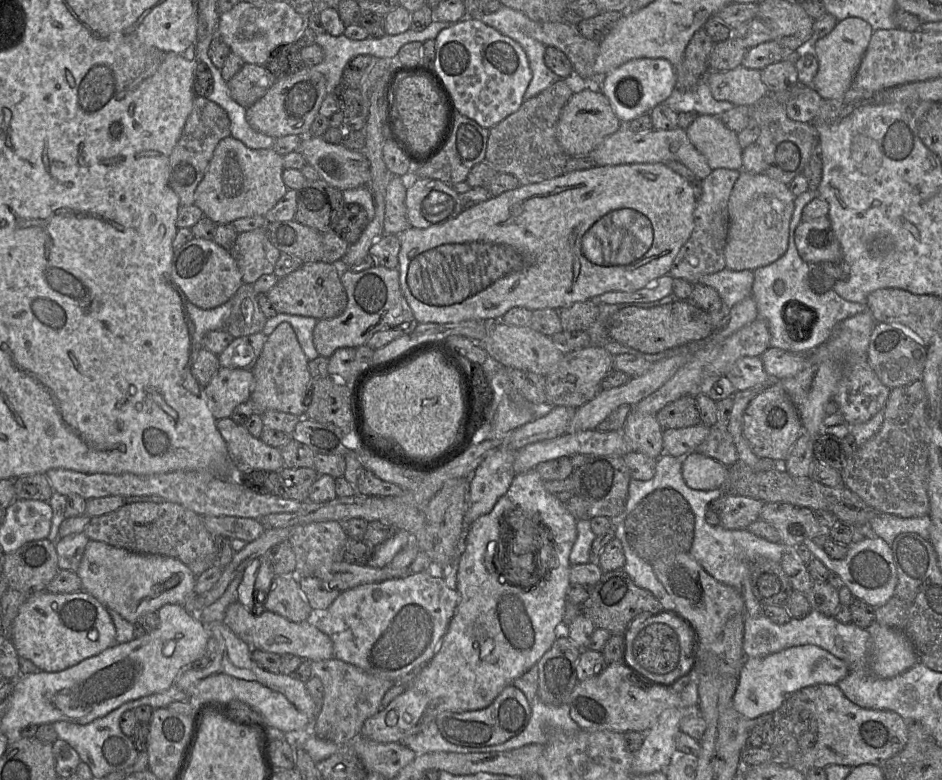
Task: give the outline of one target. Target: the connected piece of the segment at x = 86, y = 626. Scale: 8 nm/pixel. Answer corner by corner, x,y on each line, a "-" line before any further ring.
84,590
66,594
53,594
47,591
30,594
20,606
10,630
10,640
18,656
30,660
39,671
44,672
63,671
118,645
115,636
115,626
107,608

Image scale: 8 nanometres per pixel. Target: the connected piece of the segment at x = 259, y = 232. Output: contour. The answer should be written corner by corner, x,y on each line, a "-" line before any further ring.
264,228
239,233
229,250
241,271
243,283
253,284
262,275
273,274
281,252
270,242

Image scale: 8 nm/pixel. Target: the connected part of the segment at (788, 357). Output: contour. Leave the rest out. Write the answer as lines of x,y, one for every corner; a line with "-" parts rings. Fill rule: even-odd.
769,347
761,360
766,372
773,381
796,376
807,363
808,354
798,354
777,347

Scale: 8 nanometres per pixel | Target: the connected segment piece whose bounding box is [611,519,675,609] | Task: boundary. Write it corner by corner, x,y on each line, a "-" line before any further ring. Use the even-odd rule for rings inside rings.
611,519
615,523
615,538
622,542
626,563
623,570
632,578
634,583
640,588
649,590
661,603
664,608
674,608
672,597
665,590
662,583
657,579
652,565
638,556
630,546
625,533
624,522
622,520

